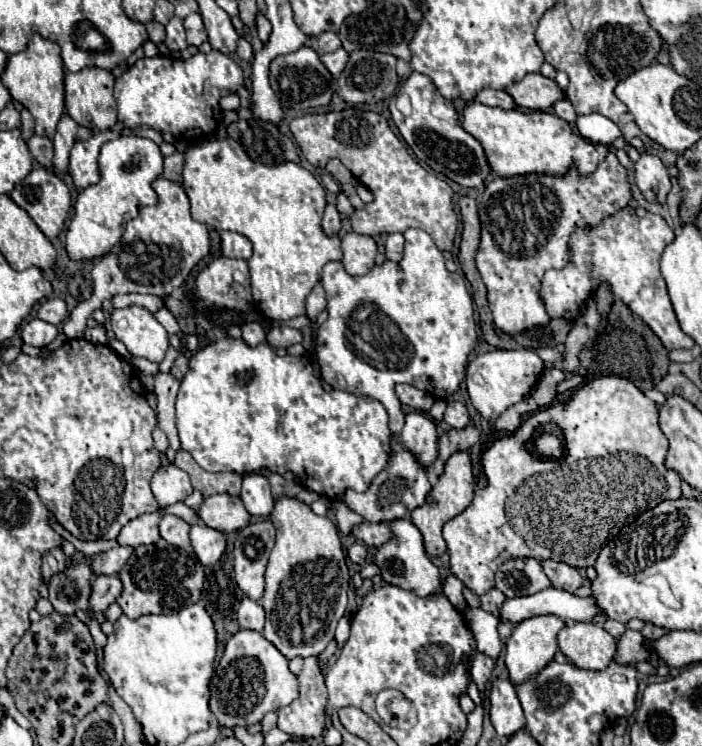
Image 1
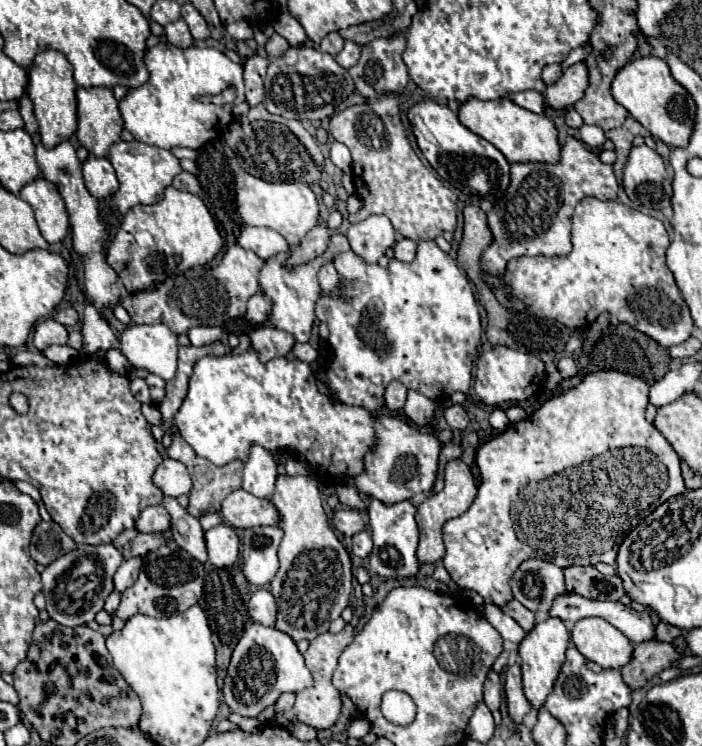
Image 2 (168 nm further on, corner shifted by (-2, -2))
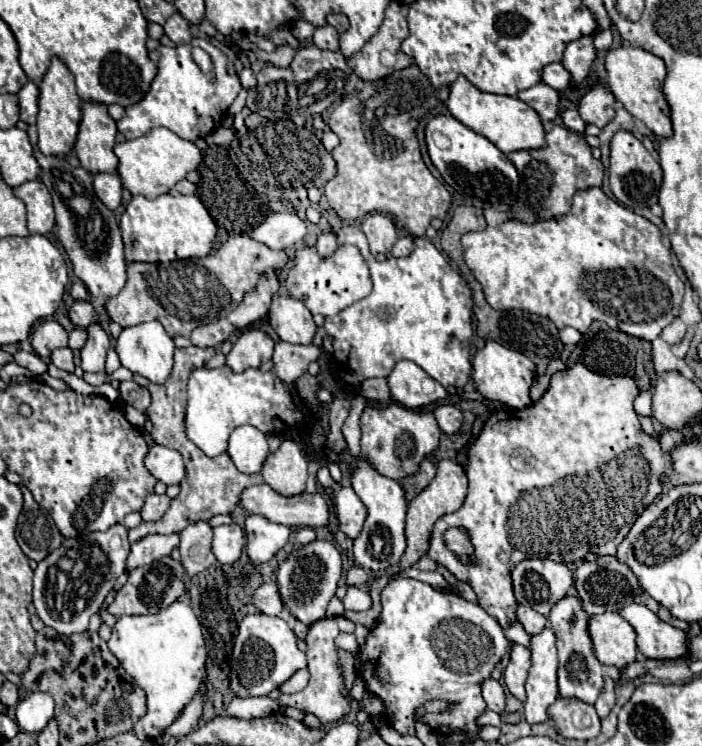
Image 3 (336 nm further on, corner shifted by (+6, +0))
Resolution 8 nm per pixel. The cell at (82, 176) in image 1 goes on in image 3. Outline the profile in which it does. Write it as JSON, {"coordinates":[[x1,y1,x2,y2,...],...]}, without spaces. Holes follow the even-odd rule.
{"coordinates":[[96,172,92,174,92,180,94,180,94,192,102,200,102,204,110,210,116,210,122,200,120,178,108,172]]}

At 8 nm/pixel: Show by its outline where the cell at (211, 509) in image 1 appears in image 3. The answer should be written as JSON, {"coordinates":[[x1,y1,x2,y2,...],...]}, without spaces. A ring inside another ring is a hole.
{"coordinates":[[258,484,258,486,248,486,242,494,240,494,240,508,248,514,248,516,262,516,268,522,278,522,290,528,302,528,302,526,328,526,330,524,330,512,326,506,326,500,320,494,308,496,308,494,300,494,300,498,284,498,280,494,276,494,268,484]]}

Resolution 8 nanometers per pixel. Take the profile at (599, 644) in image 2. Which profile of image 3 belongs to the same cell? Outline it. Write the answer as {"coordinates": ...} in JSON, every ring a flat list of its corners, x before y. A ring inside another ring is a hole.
{"coordinates":[[604,612,604,614,598,614,598,616,590,616,588,618,588,634,590,634,590,640,592,640,594,656,598,658,600,664,624,668,626,664,634,662,636,656,638,656,638,648,636,648,636,642,634,642,636,632,616,612]]}

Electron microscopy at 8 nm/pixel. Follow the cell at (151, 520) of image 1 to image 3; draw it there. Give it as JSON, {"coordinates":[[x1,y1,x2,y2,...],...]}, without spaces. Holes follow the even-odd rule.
{"coordinates":[[150,494,146,500,144,500,144,506,140,510,142,514,142,520,150,522,150,520,158,520,162,518,162,514,168,510,170,506,170,498,164,494,164,496,158,496,158,494]]}

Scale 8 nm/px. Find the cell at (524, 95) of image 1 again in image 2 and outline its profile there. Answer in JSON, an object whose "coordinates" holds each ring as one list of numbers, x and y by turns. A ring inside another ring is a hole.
{"coordinates":[[582,60,566,68,558,82,546,86,544,98,546,104,552,108,570,108,584,96,586,88,588,88,588,68,586,62]]}

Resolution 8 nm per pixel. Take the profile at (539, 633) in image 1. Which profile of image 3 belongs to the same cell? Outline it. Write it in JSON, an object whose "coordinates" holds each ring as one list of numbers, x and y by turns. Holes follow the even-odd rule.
{"coordinates":[[546,626,540,634,530,638,530,654,532,666,526,680,526,720,528,724,546,722,546,708,558,698,556,686,556,634,550,626]]}

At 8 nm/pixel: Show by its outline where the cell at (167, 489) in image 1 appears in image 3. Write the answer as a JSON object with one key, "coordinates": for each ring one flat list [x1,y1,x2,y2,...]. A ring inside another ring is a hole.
{"coordinates":[[152,446,146,456,146,470,166,486,180,484,184,480,184,462,180,452,168,450,166,446]]}

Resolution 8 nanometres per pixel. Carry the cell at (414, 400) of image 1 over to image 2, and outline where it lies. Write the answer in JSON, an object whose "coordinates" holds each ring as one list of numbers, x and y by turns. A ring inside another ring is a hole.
{"coordinates":[[390,382,384,390,384,402,388,410,402,410,406,402,406,386,400,382]]}

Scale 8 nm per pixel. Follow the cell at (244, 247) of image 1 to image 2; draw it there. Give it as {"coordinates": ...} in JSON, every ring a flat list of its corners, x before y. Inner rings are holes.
{"coordinates":[[246,226,238,236,238,244,246,250,256,252,264,260,288,250,288,242,284,240,284,236,264,226]]}

